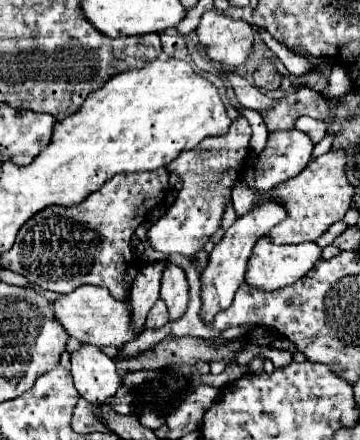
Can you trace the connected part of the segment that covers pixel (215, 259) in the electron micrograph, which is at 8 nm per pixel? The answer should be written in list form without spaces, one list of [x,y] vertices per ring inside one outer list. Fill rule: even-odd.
[[[264,199],[260,201],[256,207],[252,207],[246,215],[238,217],[236,223],[232,227],[228,227],[222,235],[222,239],[214,245],[212,253],[210,253],[210,261],[208,261],[208,267],[204,269],[200,281],[202,281],[202,317],[206,321],[212,321],[212,317],[226,309],[232,299],[234,299],[234,293],[240,285],[240,281],[244,279],[246,275],[246,267],[248,267],[248,259],[252,255],[252,247],[254,243],[258,241],[258,237],[266,235],[274,225],[278,225],[280,221],[284,221],[288,217],[284,205],[278,201],[278,199]]]

